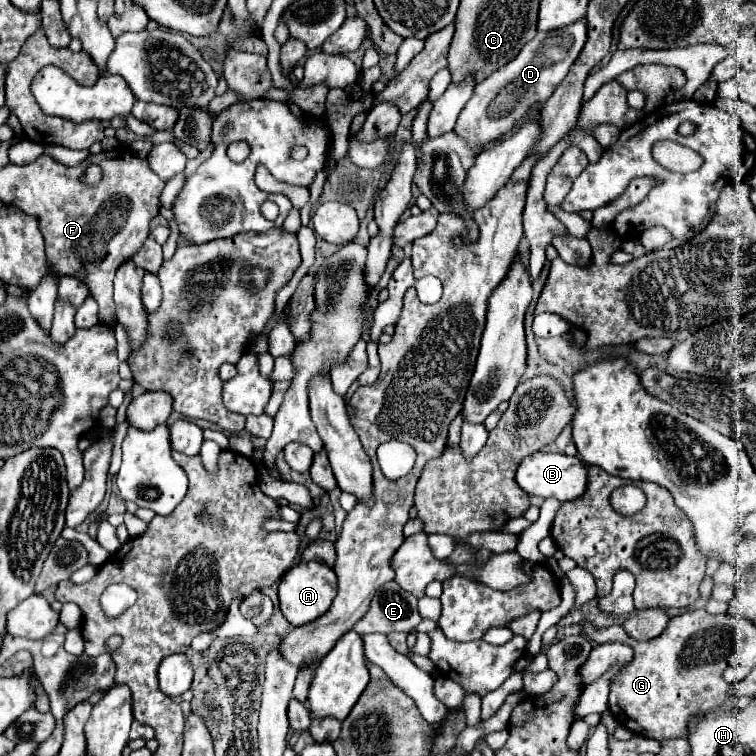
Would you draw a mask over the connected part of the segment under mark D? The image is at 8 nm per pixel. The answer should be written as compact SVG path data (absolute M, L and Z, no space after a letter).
M585 18L559 30L537 32L533 42L527 42L527 46L523 46L515 60L511 60L507 66L503 66L503 70L497 70L495 74L491 74L489 78L475 86L473 96L461 110L453 130L461 140L469 144L473 156L481 154L491 142L497 142L501 136L509 134L517 120L521 120L531 106L547 102L555 86L567 76L567 70L581 54L585 42L587 42Z

